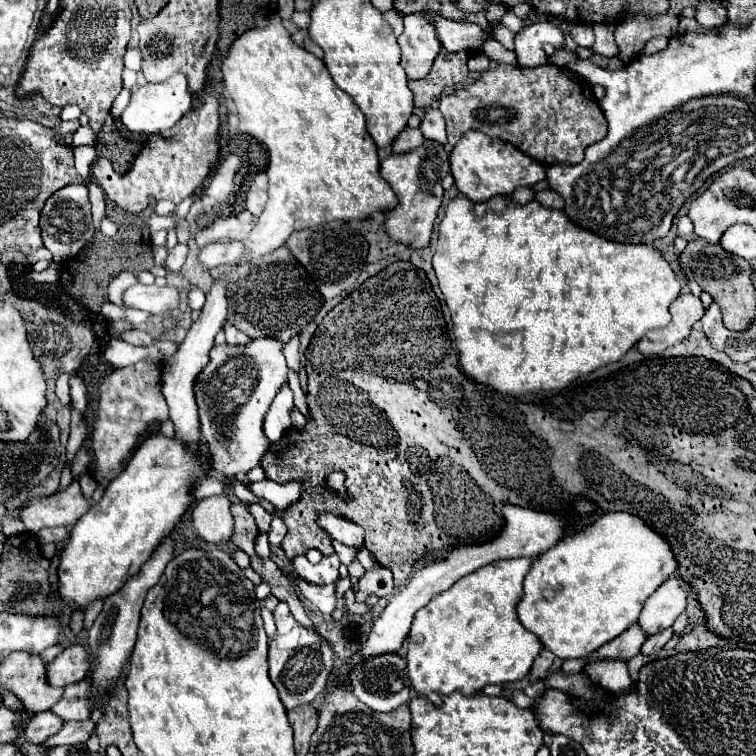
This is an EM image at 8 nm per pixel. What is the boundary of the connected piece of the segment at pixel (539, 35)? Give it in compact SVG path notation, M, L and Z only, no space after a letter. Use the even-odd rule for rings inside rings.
M533 23L515 33L515 55L519 67L539 67L548 63L547 54L543 52L545 43L559 49L563 45L563 31L551 23Z

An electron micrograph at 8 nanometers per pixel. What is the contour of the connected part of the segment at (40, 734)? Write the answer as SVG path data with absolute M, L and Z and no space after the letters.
M53 711L37 713L25 729L25 739L31 743L43 743L47 737L57 733L61 729L61 725L63 725L63 721Z

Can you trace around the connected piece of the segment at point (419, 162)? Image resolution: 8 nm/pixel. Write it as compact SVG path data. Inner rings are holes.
M429 139L425 141L425 145L421 145L415 151L389 155L381 161L381 177L391 185L391 189L395 191L399 199L399 203L393 209L385 211L385 221L383 221L383 227L393 241L413 247L413 249L423 249L429 245L431 229L433 229L433 223L437 219L437 211L443 199L441 181L447 173L449 173L447 149Z

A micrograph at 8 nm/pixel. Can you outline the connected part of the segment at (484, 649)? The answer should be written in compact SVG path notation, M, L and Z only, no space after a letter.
M507 559L503 561L503 569L495 565L485 565L475 573L469 573L453 583L451 589L439 593L415 613L409 637L407 637L407 675L415 693L429 699L435 707L443 703L445 693L463 691L469 695L481 693L485 685L491 683L509 683L523 679L533 659L543 649L541 641L519 625L515 603L523 593L523 577L529 571L529 559Z

